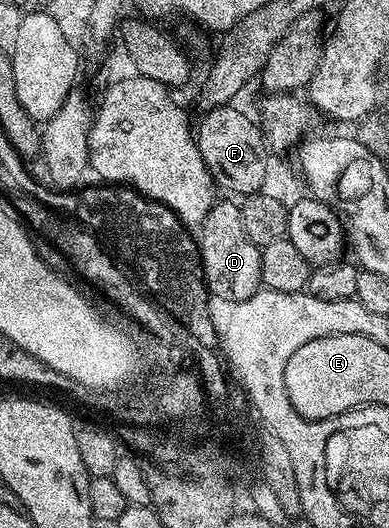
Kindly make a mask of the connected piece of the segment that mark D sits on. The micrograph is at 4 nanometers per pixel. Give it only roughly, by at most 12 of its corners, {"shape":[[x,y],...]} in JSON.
{"shape":[[214,201],[199,228],[214,299],[262,289],[261,247],[236,201]]}

